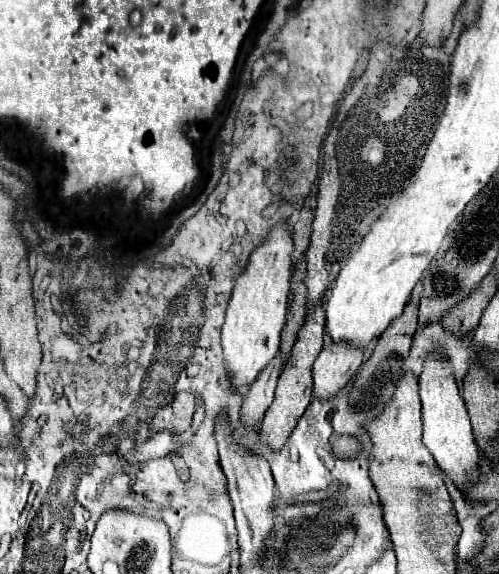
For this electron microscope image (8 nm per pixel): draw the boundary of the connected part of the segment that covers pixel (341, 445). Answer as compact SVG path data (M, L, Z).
M339 435L339 437L333 437L331 439L331 449L337 457L341 459L351 459L351 457L357 457L361 445L355 437L351 435Z

